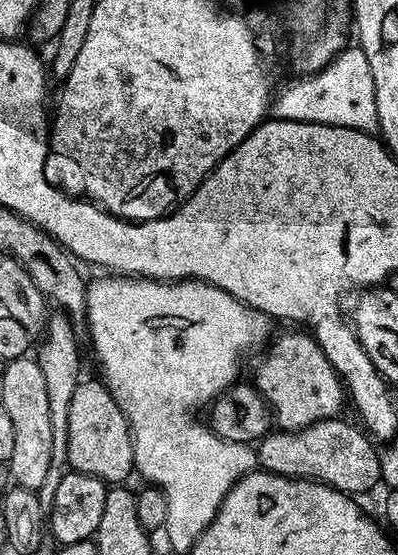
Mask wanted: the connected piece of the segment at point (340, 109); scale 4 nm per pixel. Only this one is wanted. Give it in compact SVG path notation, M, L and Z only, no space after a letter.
M358 44L348 45L340 50L339 55L323 70L300 77L298 80L300 82L278 91L273 102L274 117L294 122L340 126L360 130L362 134L374 135L378 131L379 117L373 72L369 72L369 60L365 60L365 52Z

